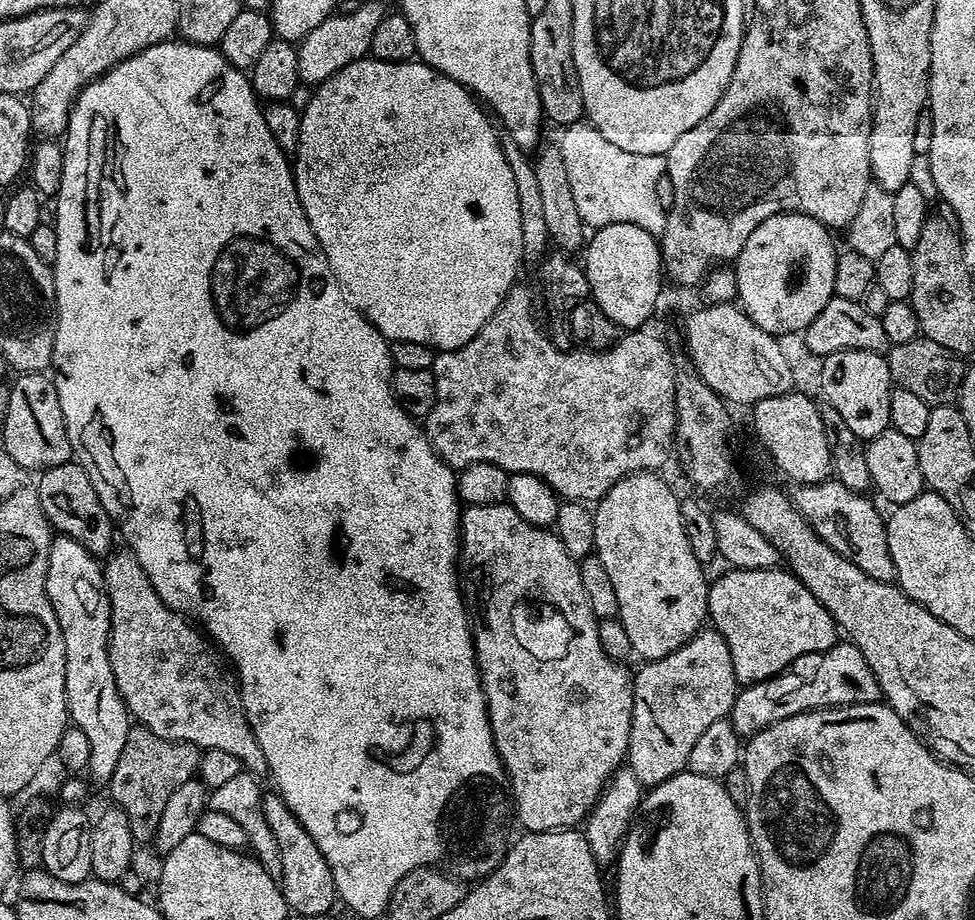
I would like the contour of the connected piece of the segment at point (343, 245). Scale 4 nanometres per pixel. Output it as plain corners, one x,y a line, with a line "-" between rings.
371,58
350,62
342,66
338,74
312,88
310,106
306,106
306,110
300,113
294,175
302,210
306,210
310,230
314,230
314,238
318,238
322,254
326,254
326,262
330,262
330,270
334,270
334,278
338,278
348,301
389,342
422,342
422,346
436,352
449,352
466,346
466,342
470,342
470,338
474,338
474,334
478,334
478,330
486,326
494,310
502,306
502,298
506,298
512,285
517,283
520,262
525,259
518,189
514,173
503,153
501,137
492,129
491,123
493,121
482,107
481,101
468,89
416,58
401,64

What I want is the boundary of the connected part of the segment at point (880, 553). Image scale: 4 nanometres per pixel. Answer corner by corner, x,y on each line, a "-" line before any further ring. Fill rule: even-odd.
834,478
821,484
801,484
791,489
790,495
796,509
804,515
806,522
842,558
854,562
858,570
870,574
878,582
893,583
896,579
894,558
890,558
888,530
885,517
867,499
867,495
842,486

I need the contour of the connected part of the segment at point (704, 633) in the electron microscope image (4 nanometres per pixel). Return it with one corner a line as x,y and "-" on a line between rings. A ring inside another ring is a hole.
711,626
690,637
682,647
674,650
674,654
666,654
666,658
649,660
639,666
640,673
637,671
632,681
632,721
626,764
634,770
634,778
638,778
640,785
651,786
666,782
687,769
694,742
698,742
710,722
718,722
731,713
738,681
730,658
730,646
726,646
722,634

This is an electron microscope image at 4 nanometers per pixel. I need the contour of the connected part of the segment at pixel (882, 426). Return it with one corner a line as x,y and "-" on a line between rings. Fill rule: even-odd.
838,350
823,357
820,384
824,387
823,399
830,401
834,410
842,414
846,426
854,430
857,440
873,440
890,427
890,394
894,387
887,359
870,350

